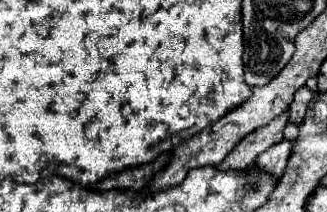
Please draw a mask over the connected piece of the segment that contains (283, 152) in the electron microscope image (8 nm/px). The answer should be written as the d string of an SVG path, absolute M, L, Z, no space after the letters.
M282 140L282 142L278 142L276 146L270 146L264 154L260 154L260 156L256 158L256 164L258 164L260 168L268 170L270 174L274 174L274 176L280 178L280 174L284 174L284 170L286 170L286 162L288 162L288 158L290 158L292 146L294 146L292 140Z

